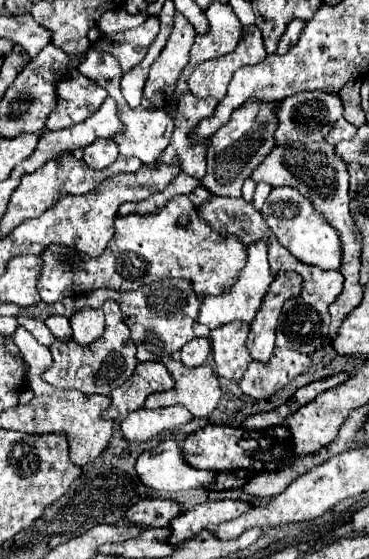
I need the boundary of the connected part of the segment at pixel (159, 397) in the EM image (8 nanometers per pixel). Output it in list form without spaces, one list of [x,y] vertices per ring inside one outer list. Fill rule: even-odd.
[[[164,360],[168,372],[172,372],[174,380],[176,380],[176,386],[168,392],[158,392],[158,394],[150,394],[148,400],[146,400],[146,408],[160,408],[160,406],[172,406],[172,404],[184,404],[196,418],[206,418],[216,406],[218,406],[218,400],[220,400],[220,382],[216,378],[216,374],[212,372],[212,368],[208,364],[200,364],[200,366],[184,366],[180,360]]]

